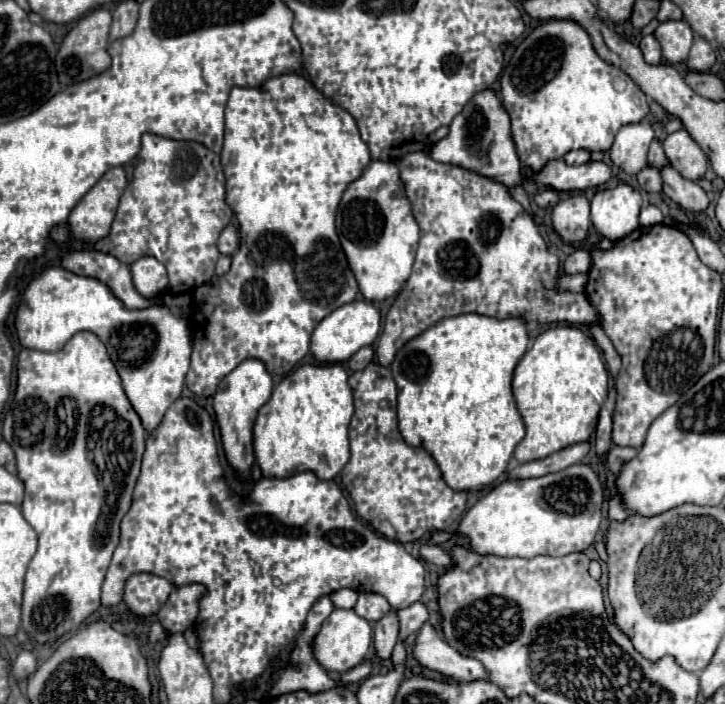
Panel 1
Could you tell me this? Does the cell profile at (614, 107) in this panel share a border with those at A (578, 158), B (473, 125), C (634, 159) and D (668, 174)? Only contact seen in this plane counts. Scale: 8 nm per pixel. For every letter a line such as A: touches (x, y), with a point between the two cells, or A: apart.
A: touches (577, 149)
B: touches (510, 131)
C: touches (620, 129)
D: apart

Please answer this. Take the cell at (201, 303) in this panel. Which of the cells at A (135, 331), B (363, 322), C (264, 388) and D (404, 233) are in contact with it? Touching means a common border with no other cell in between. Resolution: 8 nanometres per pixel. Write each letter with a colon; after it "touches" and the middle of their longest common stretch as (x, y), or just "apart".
A: touches (190, 353)
B: touches (324, 318)
C: touches (238, 364)
D: touches (338, 235)

